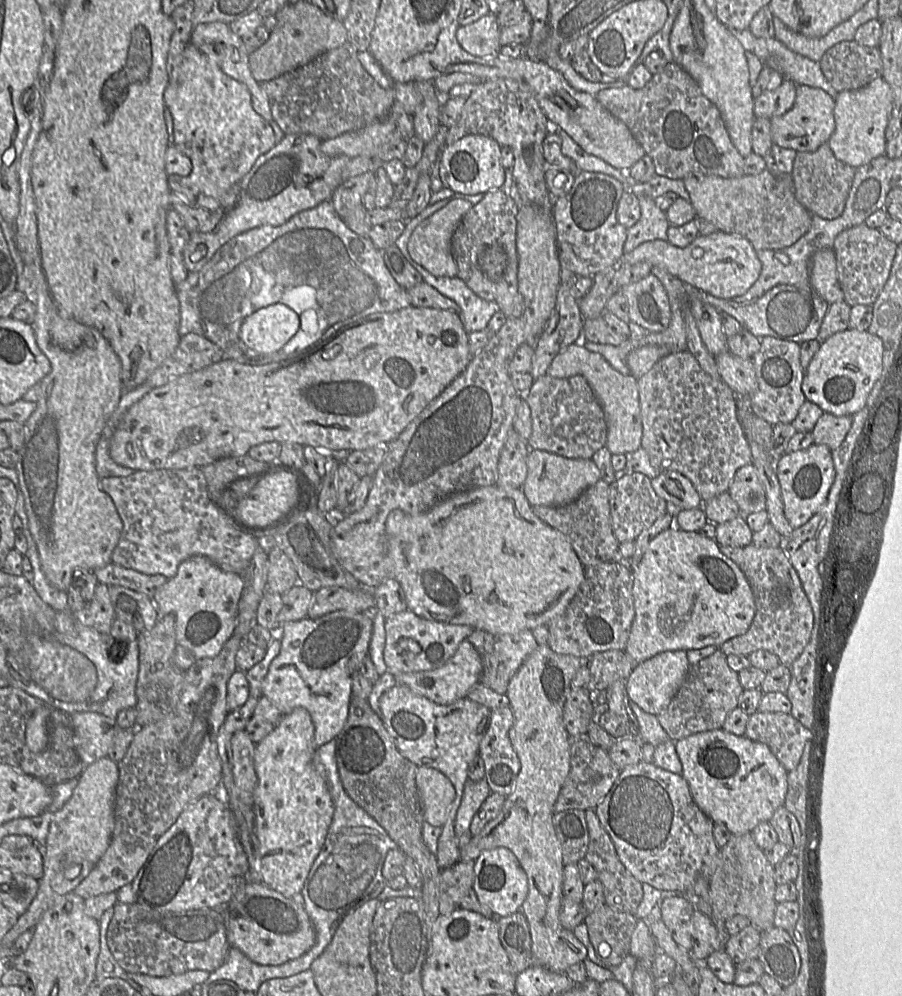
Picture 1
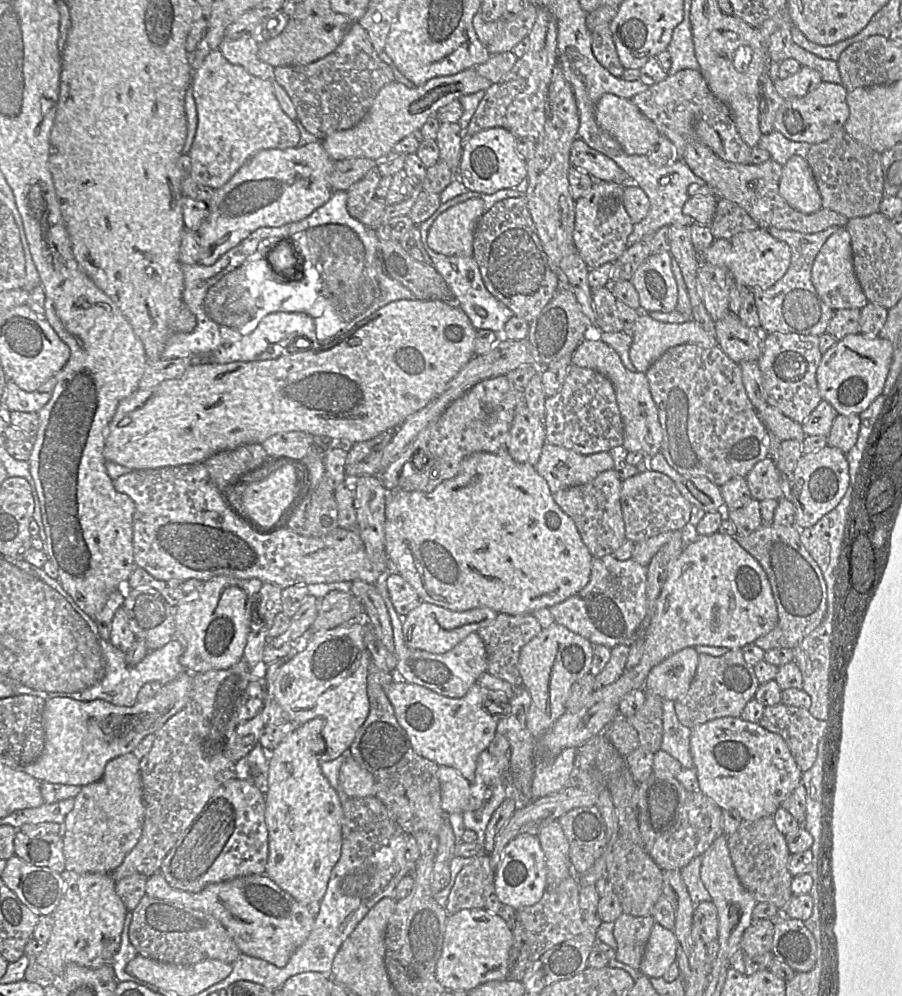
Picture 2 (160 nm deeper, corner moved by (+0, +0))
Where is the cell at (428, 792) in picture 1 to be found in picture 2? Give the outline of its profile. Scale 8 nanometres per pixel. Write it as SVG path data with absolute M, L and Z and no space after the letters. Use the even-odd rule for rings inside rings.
M439 766L437 771L441 790L441 807L446 815L463 813L471 795L470 782L456 769Z

